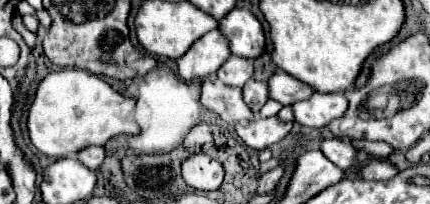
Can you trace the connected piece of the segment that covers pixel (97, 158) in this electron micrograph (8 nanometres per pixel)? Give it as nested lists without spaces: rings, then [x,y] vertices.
[[[87,147],[87,149],[83,149],[83,151],[77,153],[77,159],[79,159],[85,167],[97,171],[99,165],[103,163],[103,159],[105,159],[105,149],[103,149],[103,147]]]

